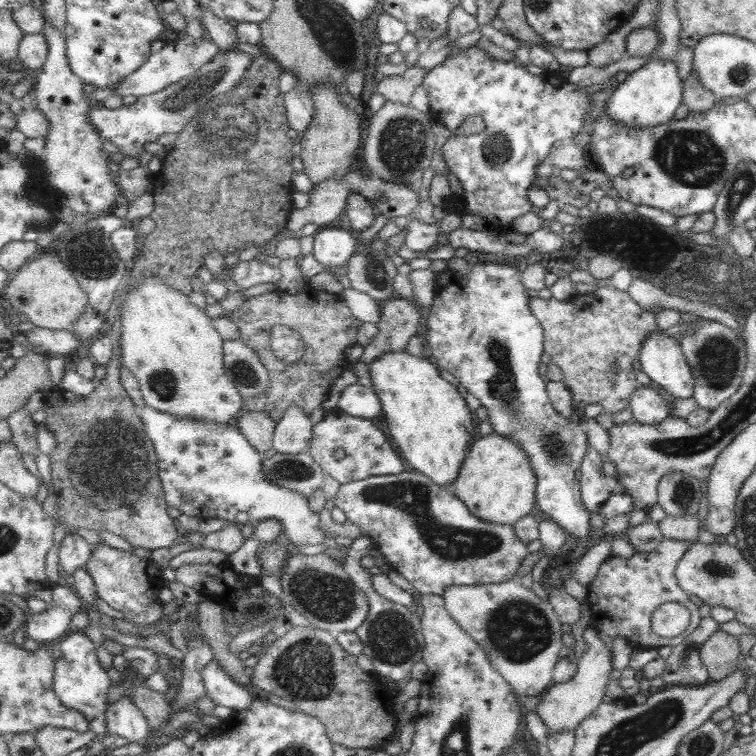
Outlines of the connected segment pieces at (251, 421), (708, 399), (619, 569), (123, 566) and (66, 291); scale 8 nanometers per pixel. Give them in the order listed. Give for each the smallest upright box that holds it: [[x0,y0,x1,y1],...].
[[236,410,278,456],[676,318,746,412],[585,538,700,649],[86,542,165,626],[2,250,90,330]]

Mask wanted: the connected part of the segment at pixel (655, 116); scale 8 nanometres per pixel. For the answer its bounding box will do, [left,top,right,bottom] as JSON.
[604,57,682,126]

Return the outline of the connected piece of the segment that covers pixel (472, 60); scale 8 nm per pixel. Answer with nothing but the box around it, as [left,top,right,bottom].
[423,46,589,229]

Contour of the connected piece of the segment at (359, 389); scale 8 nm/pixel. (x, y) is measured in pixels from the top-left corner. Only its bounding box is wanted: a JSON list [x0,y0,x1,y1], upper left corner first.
[338,384,382,420]

